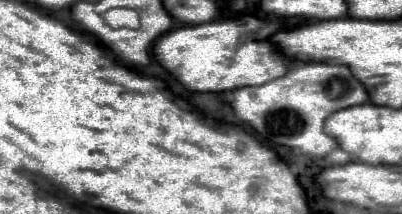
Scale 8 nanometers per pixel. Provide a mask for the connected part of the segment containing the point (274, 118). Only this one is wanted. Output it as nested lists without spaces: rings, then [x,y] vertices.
[[[293,64],[289,72],[281,78],[275,78],[263,86],[245,86],[233,90],[231,108],[241,122],[247,122],[263,140],[297,148],[307,156],[327,156],[337,148],[325,132],[321,132],[321,124],[329,112],[337,112],[337,108],[349,108],[349,104],[365,104],[369,96],[365,96],[365,88],[361,82],[349,72],[349,68],[339,64]]]

